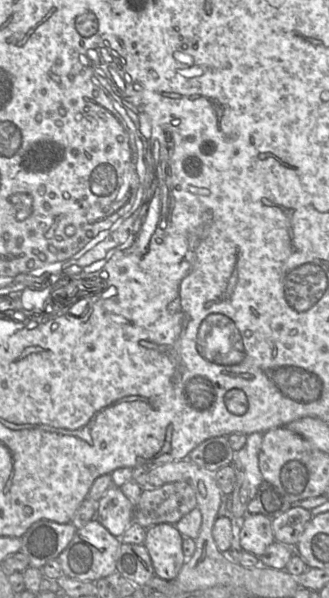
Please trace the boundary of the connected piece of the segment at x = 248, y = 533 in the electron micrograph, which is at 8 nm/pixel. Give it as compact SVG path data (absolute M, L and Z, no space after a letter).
M246 514L240 530L241 549L260 557L274 542L272 520L262 514Z

